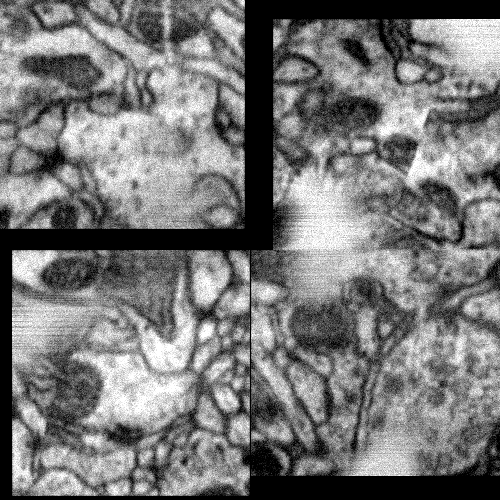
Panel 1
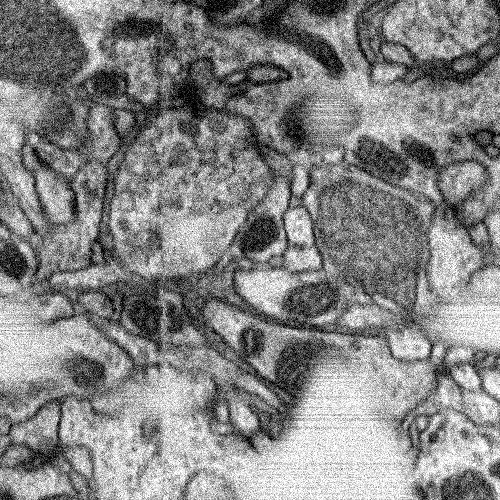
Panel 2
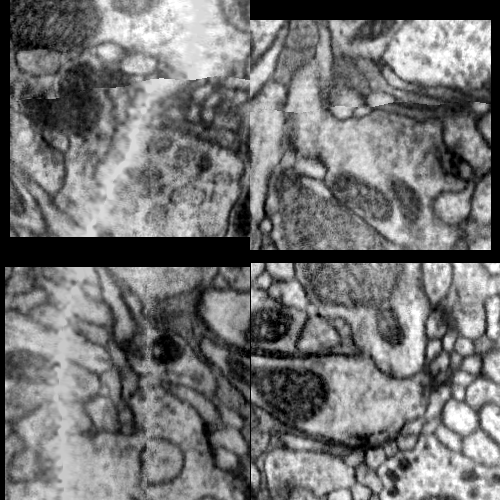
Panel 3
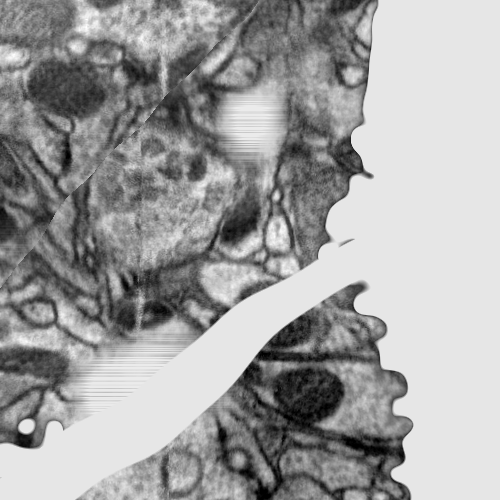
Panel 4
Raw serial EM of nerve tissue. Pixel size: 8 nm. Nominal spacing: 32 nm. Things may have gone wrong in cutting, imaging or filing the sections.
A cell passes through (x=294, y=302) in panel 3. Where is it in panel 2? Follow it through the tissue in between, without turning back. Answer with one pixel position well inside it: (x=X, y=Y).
(x=295, y=259)

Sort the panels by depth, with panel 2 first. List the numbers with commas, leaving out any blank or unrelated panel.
2, 1, 4, 3

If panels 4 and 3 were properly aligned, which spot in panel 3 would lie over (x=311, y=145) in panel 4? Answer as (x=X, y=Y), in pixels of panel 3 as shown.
(x=303, y=176)

